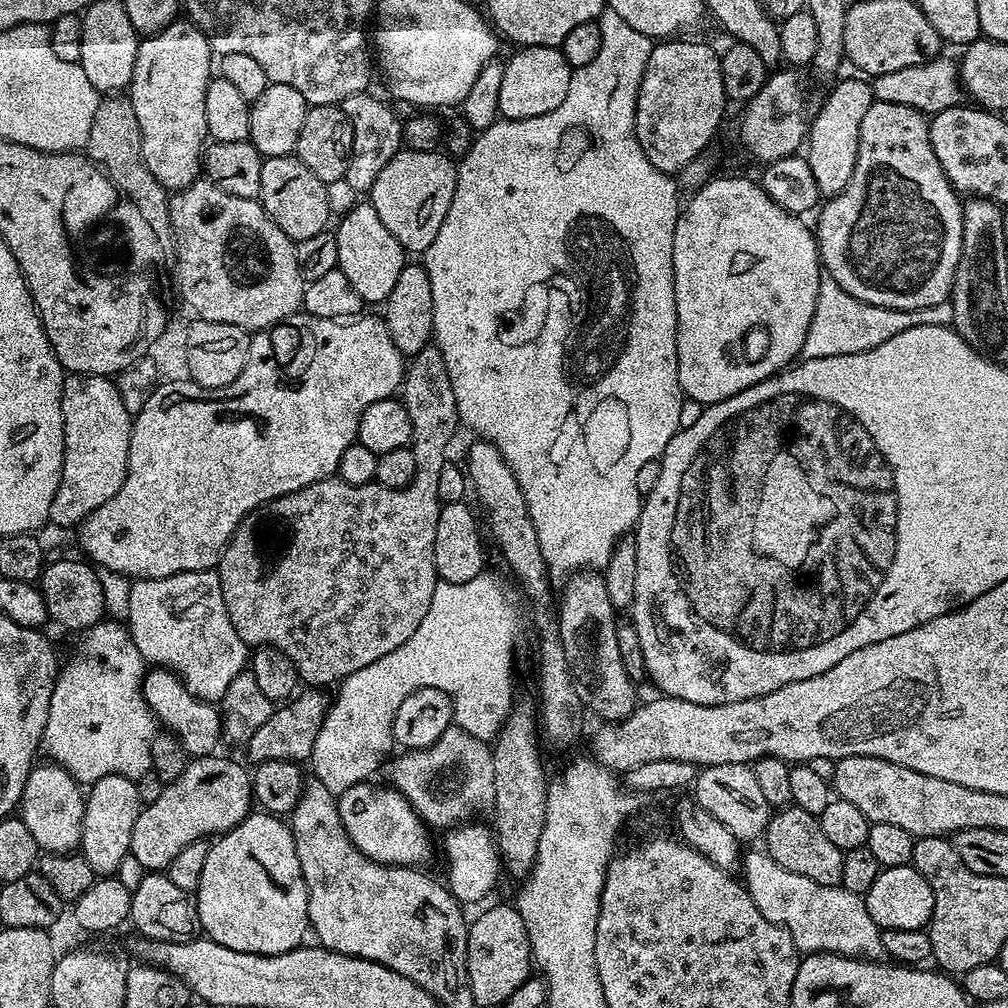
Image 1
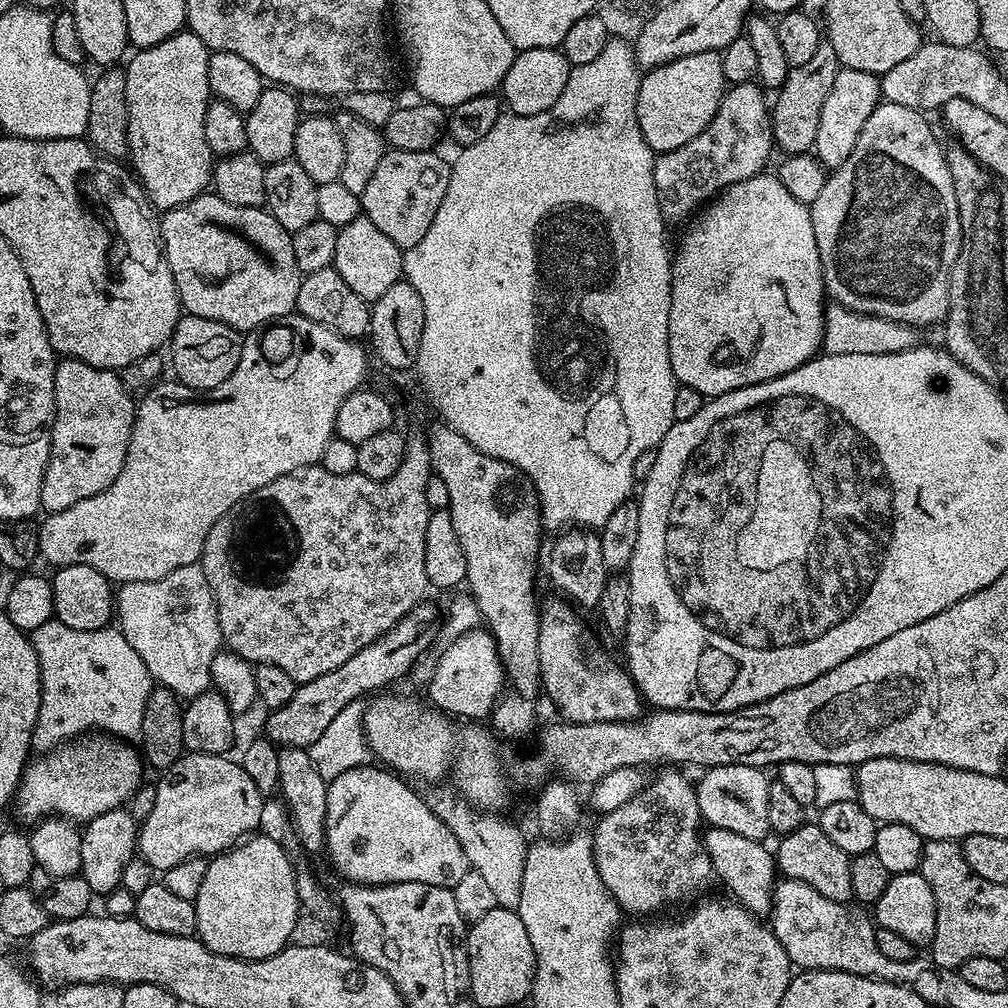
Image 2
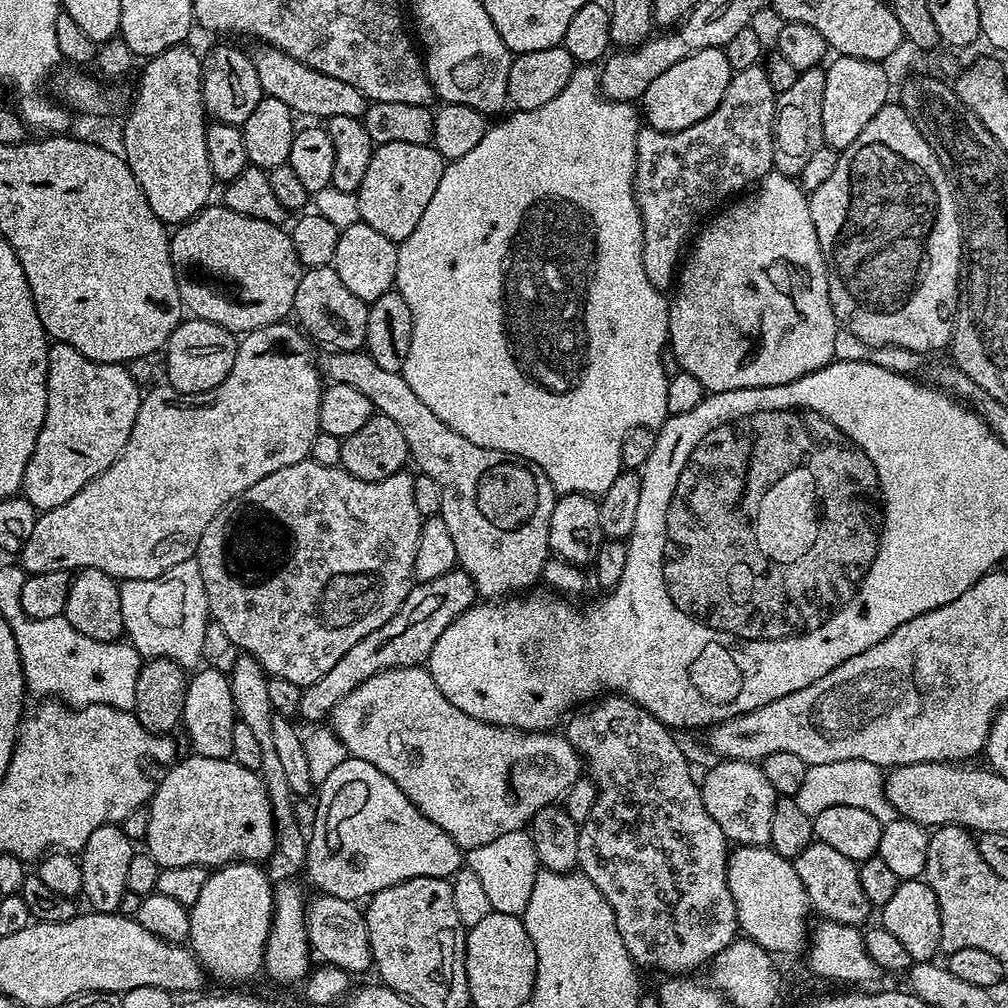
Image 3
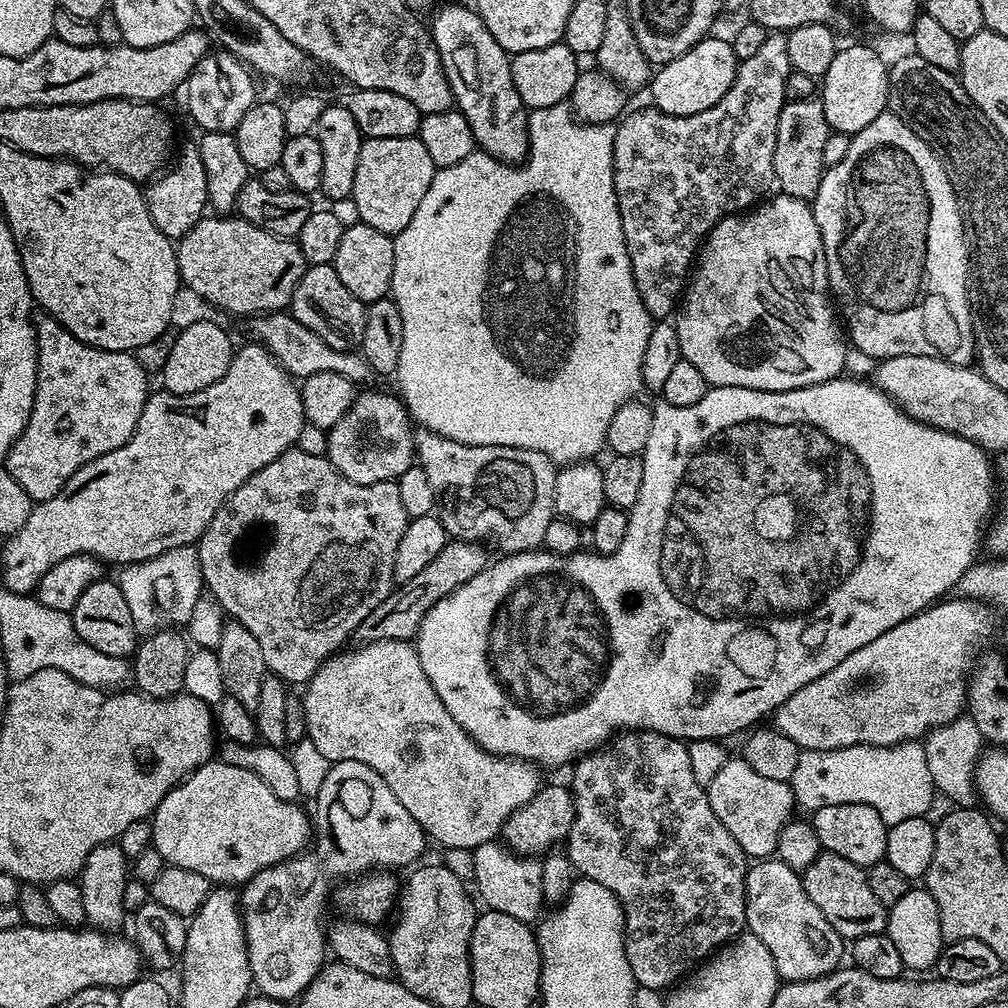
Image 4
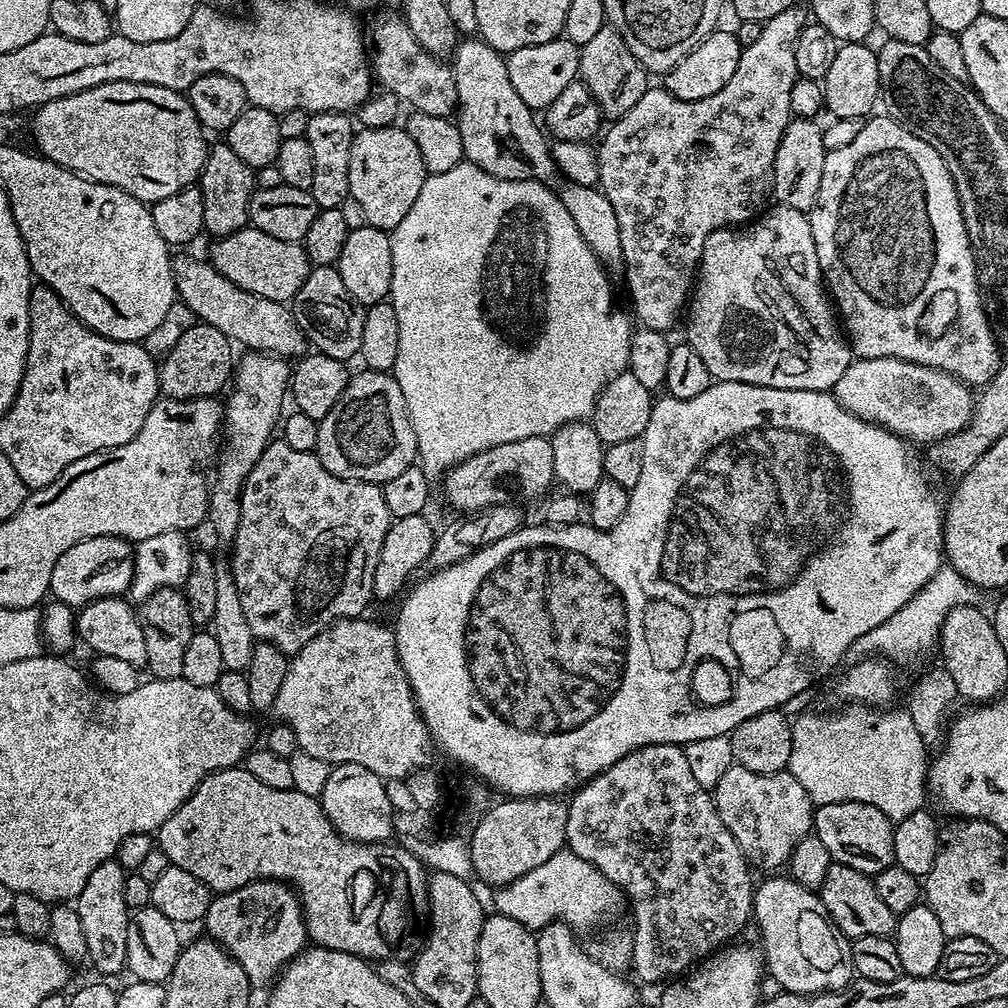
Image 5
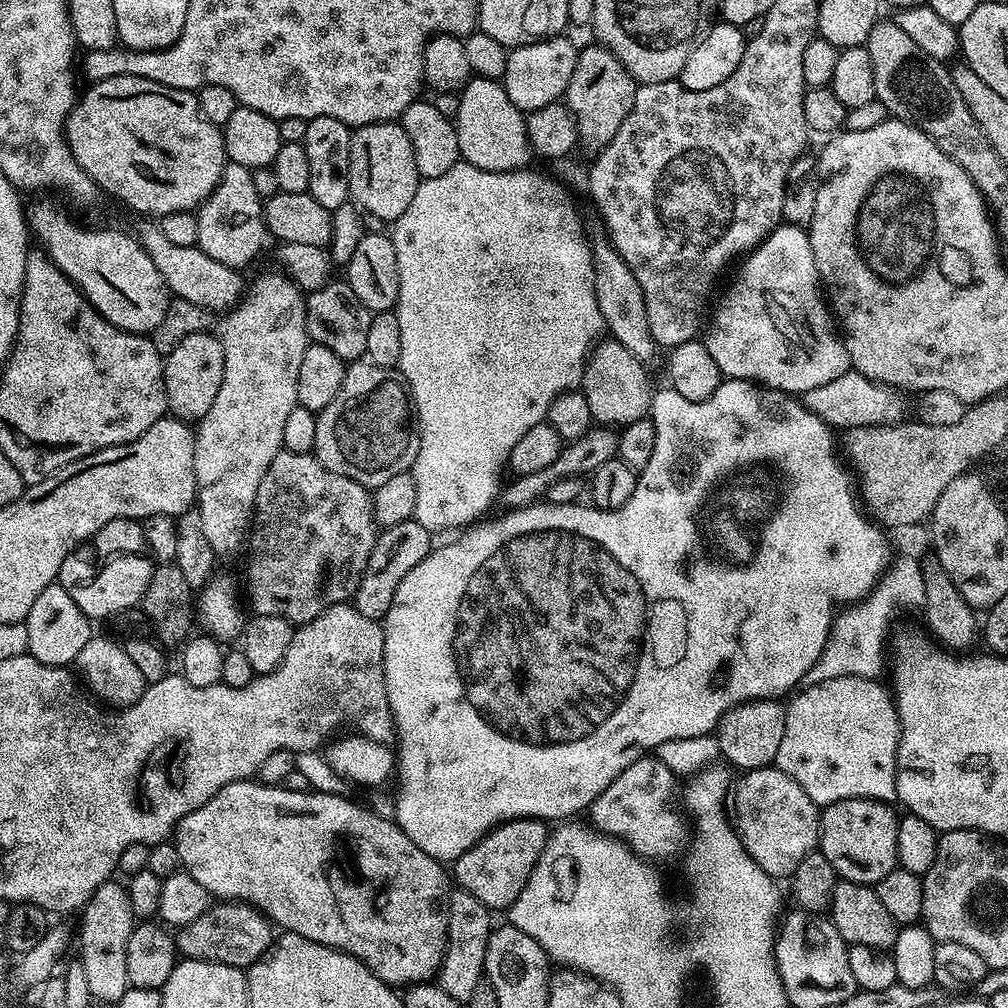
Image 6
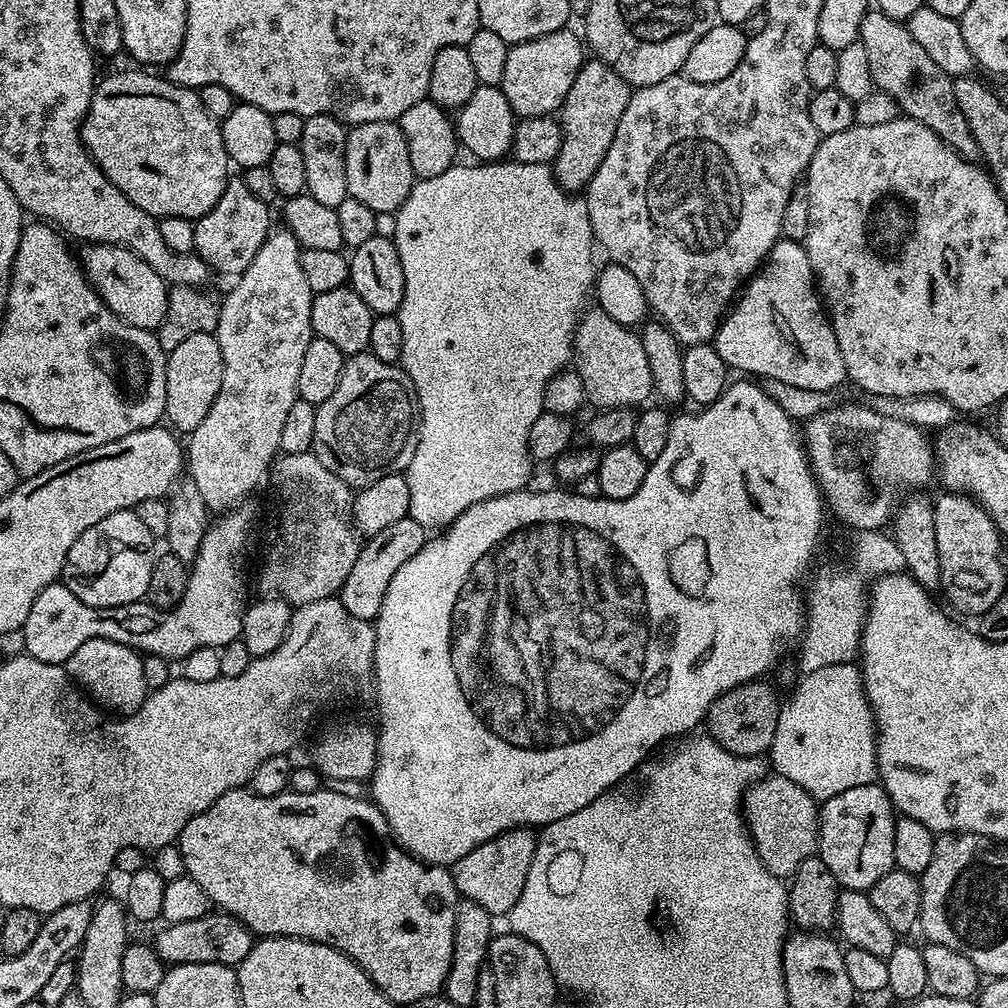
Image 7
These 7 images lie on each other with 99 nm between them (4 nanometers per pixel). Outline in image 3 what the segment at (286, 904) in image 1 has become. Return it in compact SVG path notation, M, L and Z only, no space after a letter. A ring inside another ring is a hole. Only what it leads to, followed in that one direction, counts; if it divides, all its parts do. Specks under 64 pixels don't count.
M245 862L226 864L223 868L215 869L209 875L198 902L194 902L194 906L189 911L190 934L187 943L209 977L214 976L224 982L236 982L261 975L264 967L265 944L268 941L269 926L272 921L274 884L273 881L268 881L267 874L260 868L263 867L259 863Z

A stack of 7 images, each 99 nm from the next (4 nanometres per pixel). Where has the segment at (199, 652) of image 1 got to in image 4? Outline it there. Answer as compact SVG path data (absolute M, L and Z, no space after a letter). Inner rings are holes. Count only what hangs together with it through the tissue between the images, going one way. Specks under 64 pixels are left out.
M193 545L178 546L174 550L166 550L166 554L158 554L149 560L137 564L125 564L119 569L118 583L126 598L126 606L130 606L130 615L134 617L137 633L151 634L161 630L172 630L177 626L187 625L194 602L205 591L202 570L200 569L200 554Z

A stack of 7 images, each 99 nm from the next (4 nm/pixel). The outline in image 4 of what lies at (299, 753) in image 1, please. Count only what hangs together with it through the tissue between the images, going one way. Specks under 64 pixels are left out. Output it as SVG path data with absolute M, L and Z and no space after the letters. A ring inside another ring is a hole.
M449 539L446 546L438 553L429 564L426 570L421 570L410 578L410 582L399 589L398 595L387 596L366 618L360 623L358 629L359 639L366 644L373 644L379 640L407 640L411 641L420 628L422 618L442 598L446 598L458 586L470 582L474 574L478 574L490 563L489 549L483 543L475 540Z

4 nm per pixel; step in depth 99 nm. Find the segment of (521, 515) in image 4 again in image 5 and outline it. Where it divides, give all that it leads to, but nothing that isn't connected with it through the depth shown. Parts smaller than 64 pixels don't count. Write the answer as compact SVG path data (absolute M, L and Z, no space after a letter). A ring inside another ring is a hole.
M535 436L522 438L518 442L506 442L502 446L494 446L485 452L474 454L468 460L455 464L443 477L444 496L460 511L460 514L479 512L481 508L489 508L495 504L511 504L520 500L536 500L551 484L554 484L554 450L549 437Z

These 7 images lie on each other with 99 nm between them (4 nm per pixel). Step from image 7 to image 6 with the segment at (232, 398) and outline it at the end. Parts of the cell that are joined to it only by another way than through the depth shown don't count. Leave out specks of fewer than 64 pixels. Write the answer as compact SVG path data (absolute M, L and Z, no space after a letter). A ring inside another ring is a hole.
M264 276L253 288L251 285L247 289L246 299L223 317L226 366L222 386L218 386L214 406L210 406L208 413L194 428L195 507L202 518L202 531L210 541L210 550L214 550L217 558L232 556L239 548L241 551L245 547L258 482L262 482L262 474L266 474L270 462L274 462L284 448L282 426L286 426L290 410L298 407L298 370L302 367L302 354L306 354L310 343L306 330L305 299L305 293L286 276Z

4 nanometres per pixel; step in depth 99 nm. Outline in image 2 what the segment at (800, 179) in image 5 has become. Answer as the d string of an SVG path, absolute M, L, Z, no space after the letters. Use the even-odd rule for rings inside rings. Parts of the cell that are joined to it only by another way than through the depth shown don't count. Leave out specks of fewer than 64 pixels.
M821 42L818 51L802 66L789 68L788 77L774 96L771 105L772 138L781 153L793 156L803 152L811 153L816 147L818 138L818 117L822 114L822 106L826 103L826 94L834 87L834 78L838 78L841 70L838 58L834 54L834 46Z

